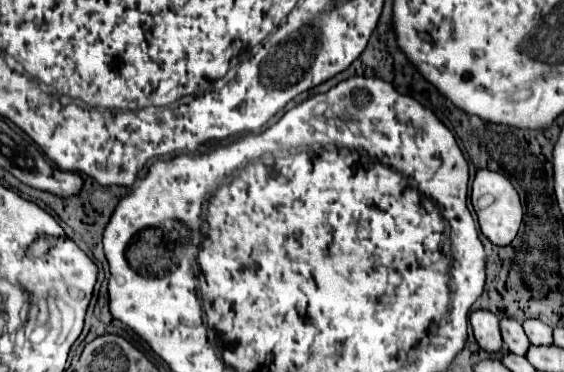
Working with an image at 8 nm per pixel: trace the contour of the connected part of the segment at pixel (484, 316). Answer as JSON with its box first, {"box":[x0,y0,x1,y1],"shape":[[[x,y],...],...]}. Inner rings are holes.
{"box":[470,310,502,352],"shape":[[[474,310],[470,314],[470,324],[474,330],[474,338],[488,352],[498,352],[502,348],[502,336],[498,328],[498,316],[490,310]]]}

